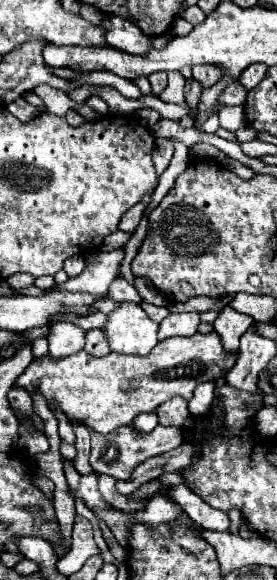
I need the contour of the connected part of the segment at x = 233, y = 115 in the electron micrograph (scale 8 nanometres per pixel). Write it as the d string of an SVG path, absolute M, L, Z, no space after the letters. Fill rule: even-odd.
M225 106L219 112L219 120L221 120L221 128L235 132L235 130L239 130L245 124L243 108L241 106Z

